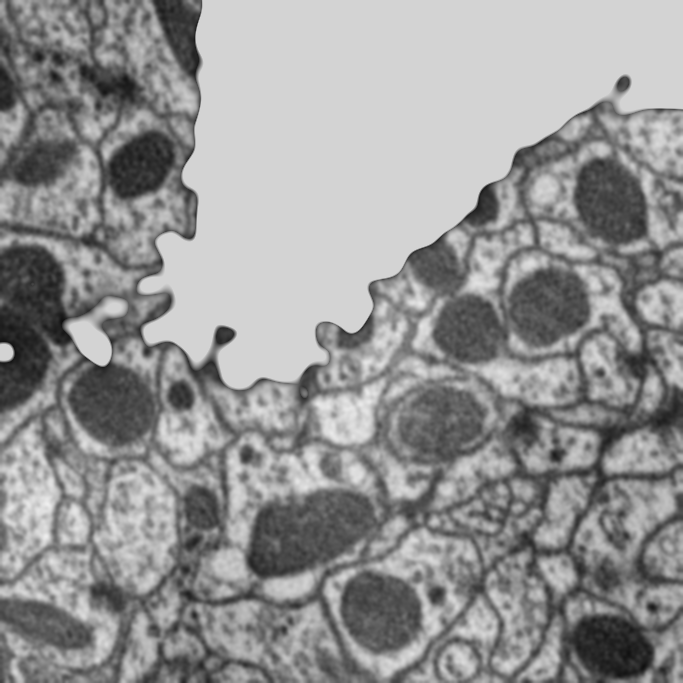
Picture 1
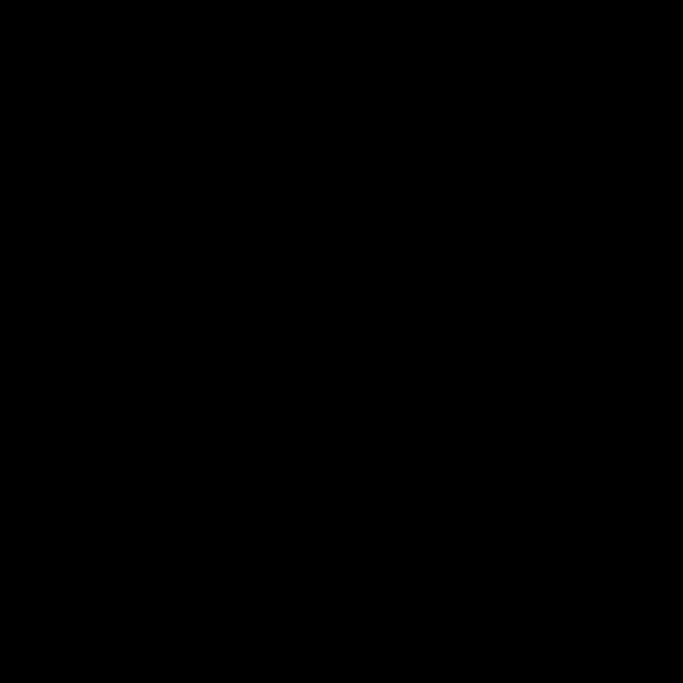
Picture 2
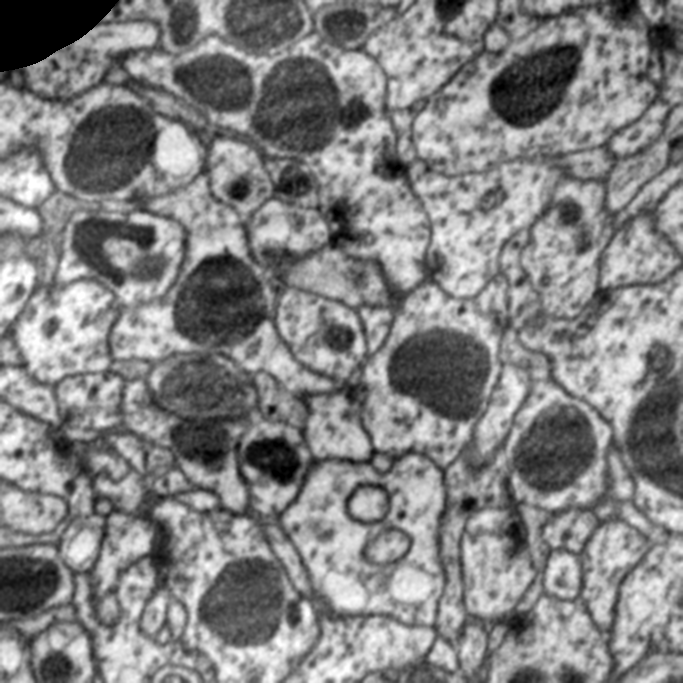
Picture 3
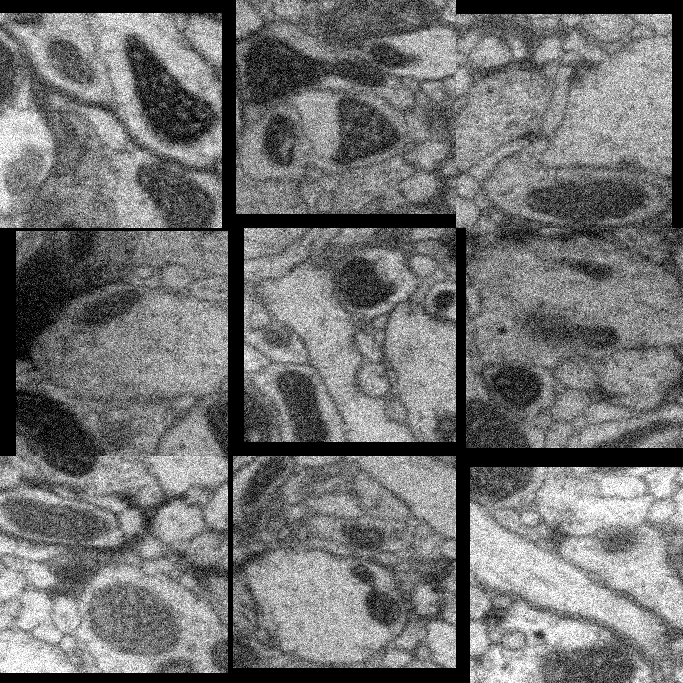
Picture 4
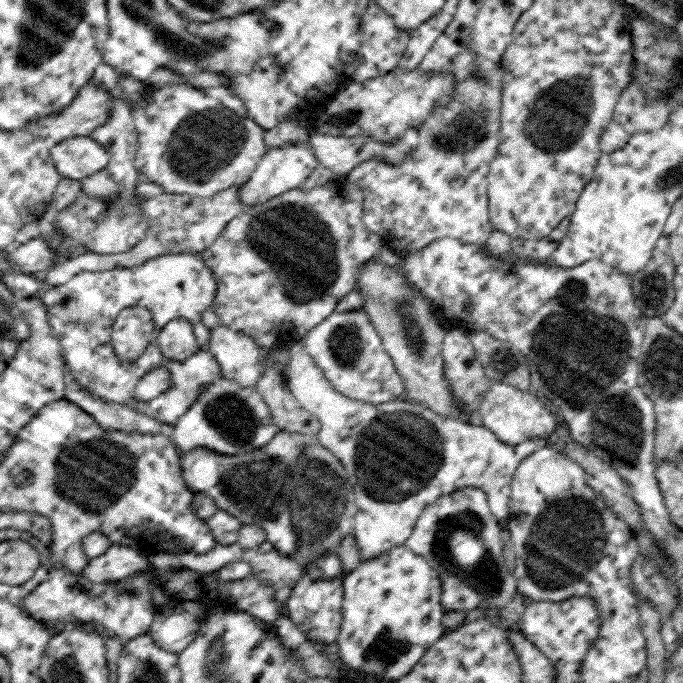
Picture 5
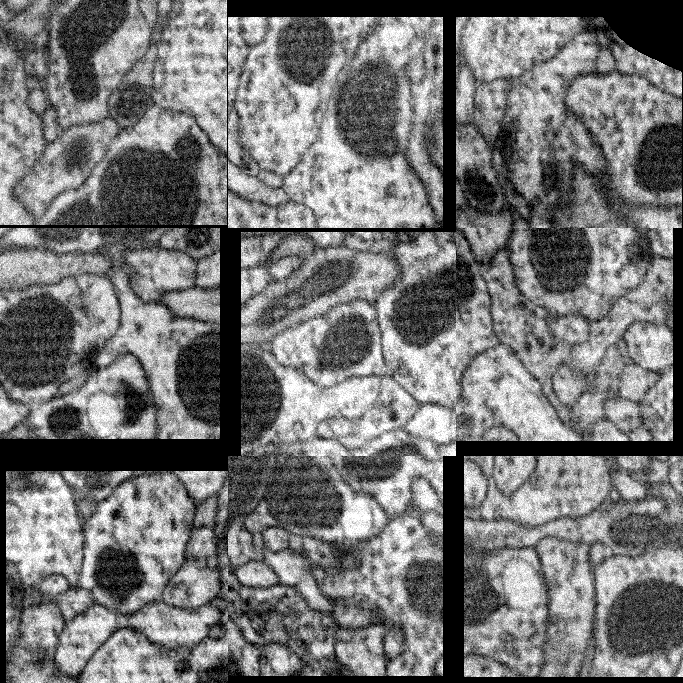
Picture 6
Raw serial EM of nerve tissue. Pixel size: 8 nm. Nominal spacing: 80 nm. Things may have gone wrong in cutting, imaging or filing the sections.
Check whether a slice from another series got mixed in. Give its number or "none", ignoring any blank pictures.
4

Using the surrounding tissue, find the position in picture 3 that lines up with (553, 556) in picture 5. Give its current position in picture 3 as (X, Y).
(98, 163)

